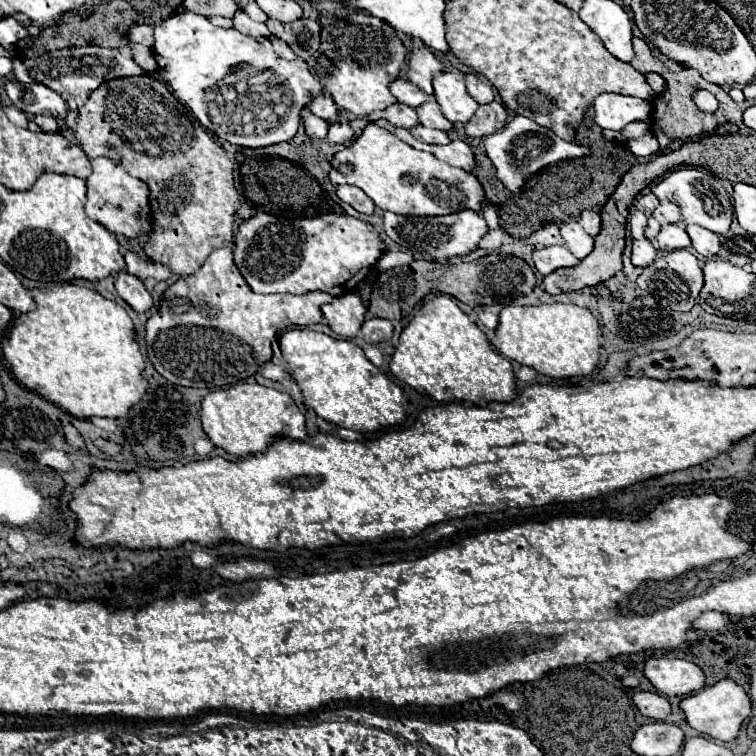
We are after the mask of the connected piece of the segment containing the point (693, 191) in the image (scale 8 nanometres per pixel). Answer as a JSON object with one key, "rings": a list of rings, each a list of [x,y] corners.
{"rings":[[[684,166],[684,168],[678,168],[678,170],[670,172],[662,180],[654,182],[650,188],[658,196],[658,200],[668,200],[668,202],[678,204],[686,224],[698,224],[698,226],[708,228],[710,232],[716,232],[716,234],[726,234],[728,232],[728,228],[732,224],[732,218],[734,218],[734,208],[730,204],[728,192],[724,190],[720,178],[716,178],[708,170],[698,170],[698,168]]]}

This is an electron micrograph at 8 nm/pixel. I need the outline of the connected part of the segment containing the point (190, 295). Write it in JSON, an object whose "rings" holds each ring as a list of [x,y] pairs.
{"rings":[[[230,248],[214,250],[206,264],[190,276],[178,278],[162,298],[162,304],[154,316],[146,322],[146,348],[148,358],[168,382],[190,388],[214,388],[224,384],[236,384],[252,376],[264,362],[272,358],[272,338],[290,326],[312,326],[322,322],[322,304],[332,300],[326,292],[306,294],[256,294],[248,288],[244,276],[232,260]]]}

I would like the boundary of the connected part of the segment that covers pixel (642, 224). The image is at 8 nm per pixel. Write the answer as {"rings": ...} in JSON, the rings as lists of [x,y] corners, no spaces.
{"rings":[[[632,208],[630,216],[628,216],[628,224],[630,224],[630,234],[634,240],[644,238],[644,228],[646,228],[646,214]]]}

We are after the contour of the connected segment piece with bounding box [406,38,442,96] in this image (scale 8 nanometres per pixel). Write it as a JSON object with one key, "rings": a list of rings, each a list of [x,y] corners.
{"rings":[[[412,38],[412,54],[410,54],[410,72],[406,72],[406,78],[416,84],[420,90],[424,90],[428,96],[434,94],[432,90],[432,78],[442,72],[442,62],[434,56],[430,48],[424,46],[422,40]]]}

